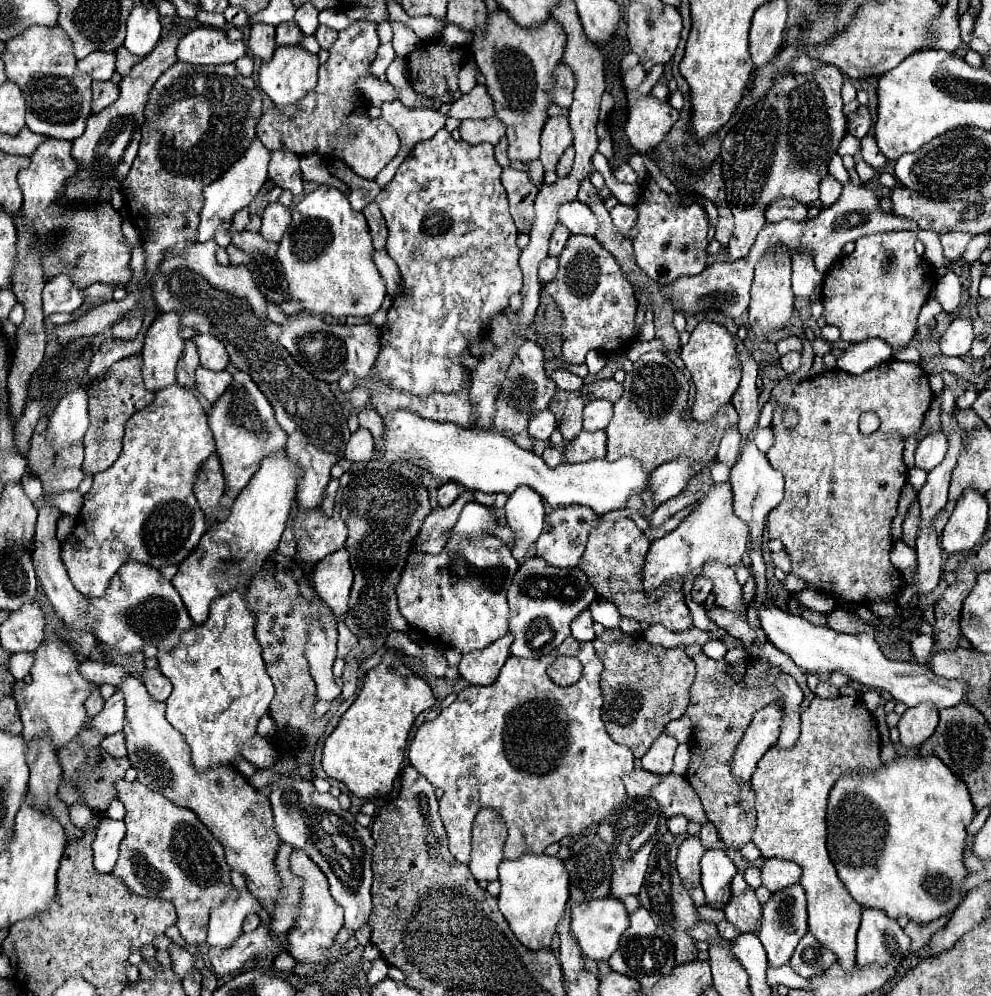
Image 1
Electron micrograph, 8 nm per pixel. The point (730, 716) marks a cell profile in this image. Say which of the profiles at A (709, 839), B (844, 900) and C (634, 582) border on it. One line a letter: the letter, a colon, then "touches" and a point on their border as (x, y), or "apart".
A: touches (715, 827)
B: touches (755, 809)
C: apart

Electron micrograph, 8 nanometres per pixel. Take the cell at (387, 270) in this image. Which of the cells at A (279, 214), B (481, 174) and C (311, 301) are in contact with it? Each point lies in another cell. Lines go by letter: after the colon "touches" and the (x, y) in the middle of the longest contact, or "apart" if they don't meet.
A: apart
B: touches (397, 269)
C: touches (379, 272)

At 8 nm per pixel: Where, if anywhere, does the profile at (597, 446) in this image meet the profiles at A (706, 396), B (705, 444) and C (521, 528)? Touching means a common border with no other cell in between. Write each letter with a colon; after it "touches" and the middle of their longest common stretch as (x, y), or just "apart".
A: apart
B: touches (605, 443)
C: apart

